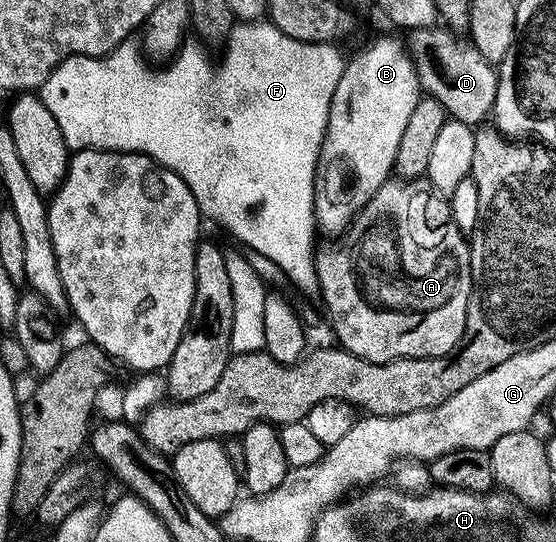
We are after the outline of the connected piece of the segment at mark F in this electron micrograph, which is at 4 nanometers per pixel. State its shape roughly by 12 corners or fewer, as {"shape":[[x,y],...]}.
{"shape":[[240,21],[219,66],[123,42],[41,87],[68,147],[146,154],[318,295],[345,58]]}

